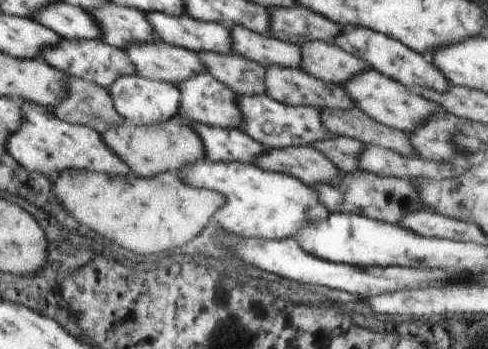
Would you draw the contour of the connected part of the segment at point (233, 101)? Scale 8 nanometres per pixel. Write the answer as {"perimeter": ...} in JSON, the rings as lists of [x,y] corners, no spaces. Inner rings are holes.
{"perimeter":[[[201,72],[177,85],[181,93],[181,104],[178,116],[186,121],[197,122],[208,126],[238,128],[241,124],[241,111],[237,107],[237,97],[228,86],[217,81],[212,74]]]}

